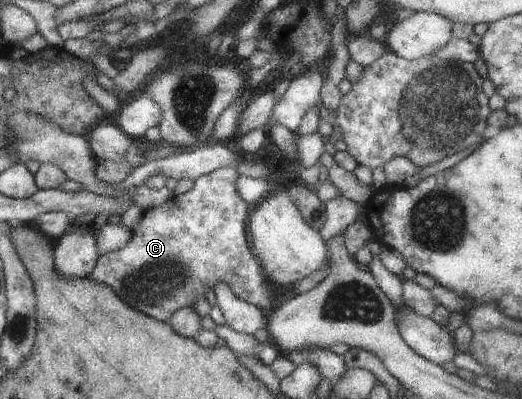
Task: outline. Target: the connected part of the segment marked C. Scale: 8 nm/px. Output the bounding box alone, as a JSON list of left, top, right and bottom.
[87,166,273,322]

